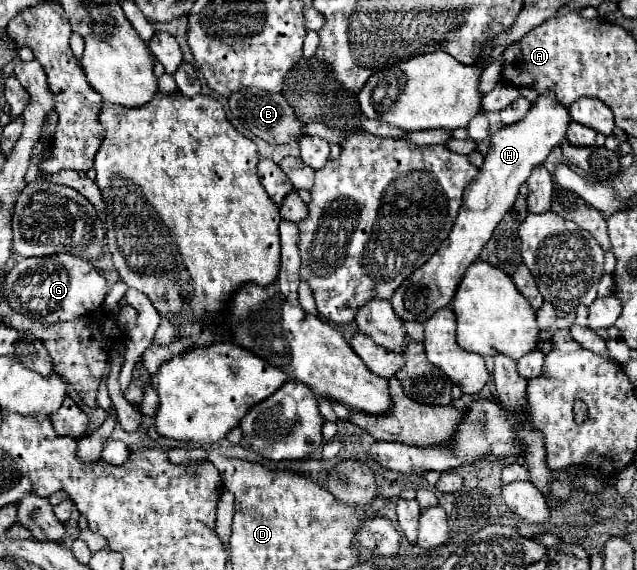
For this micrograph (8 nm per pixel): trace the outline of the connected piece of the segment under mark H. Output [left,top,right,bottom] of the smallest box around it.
[391,91,569,321]

